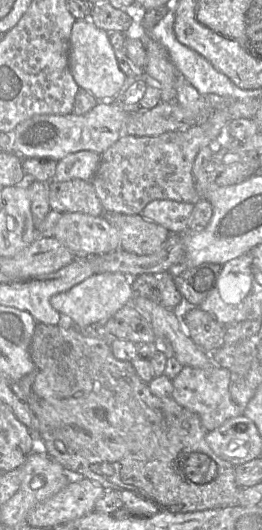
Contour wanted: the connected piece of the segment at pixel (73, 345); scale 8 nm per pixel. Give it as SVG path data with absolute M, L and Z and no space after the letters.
M37 323L29 345L29 354L33 362L33 370L20 381L23 395L38 420L37 443L47 455L60 463L75 476L85 477L104 489L131 491L159 510L175 513L221 509L238 506L241 489L235 481L235 467L230 462L217 456L206 442L207 429L200 417L189 409L179 405L172 396L157 396L153 394L148 383L144 382L130 361L117 359L111 350L108 337L83 334L79 329L65 324L49 325Z

